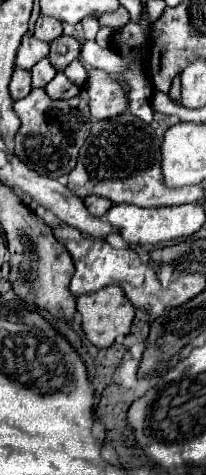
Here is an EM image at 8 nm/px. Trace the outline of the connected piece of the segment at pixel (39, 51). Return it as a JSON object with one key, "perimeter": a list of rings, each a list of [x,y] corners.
{"perimeter":[[[24,36],[20,48],[18,48],[18,54],[16,54],[16,68],[22,68],[22,70],[30,70],[38,60],[46,58],[48,56],[48,50],[50,50],[50,44],[46,42],[40,42],[36,40],[34,36]]]}

